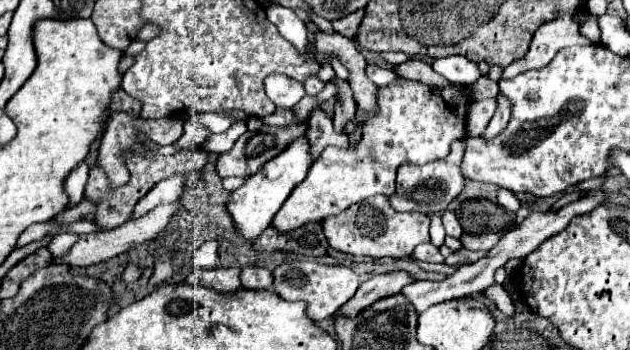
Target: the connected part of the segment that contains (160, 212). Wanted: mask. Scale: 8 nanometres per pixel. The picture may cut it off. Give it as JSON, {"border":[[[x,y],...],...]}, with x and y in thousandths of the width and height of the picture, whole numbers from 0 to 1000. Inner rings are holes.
{"border":[[[284,574],[278,580],[265,580],[265,586],[252,586],[249,597],[243,597],[240,609],[221,620],[221,626],[208,626],[202,637],[195,637],[192,649],[183,649],[183,654],[173,654],[173,660],[151,660],[151,666],[138,666],[138,671],[125,671],[125,689],[113,706],[113,717],[90,740],[90,751],[103,751],[103,757],[125,757],[125,763],[138,763],[138,757],[148,757],[148,751],[157,751],[157,746],[170,746],[183,729],[192,729],[230,689],[240,689],[246,683],[271,631],[271,620],[278,614],[278,603],[284,597]]]}

